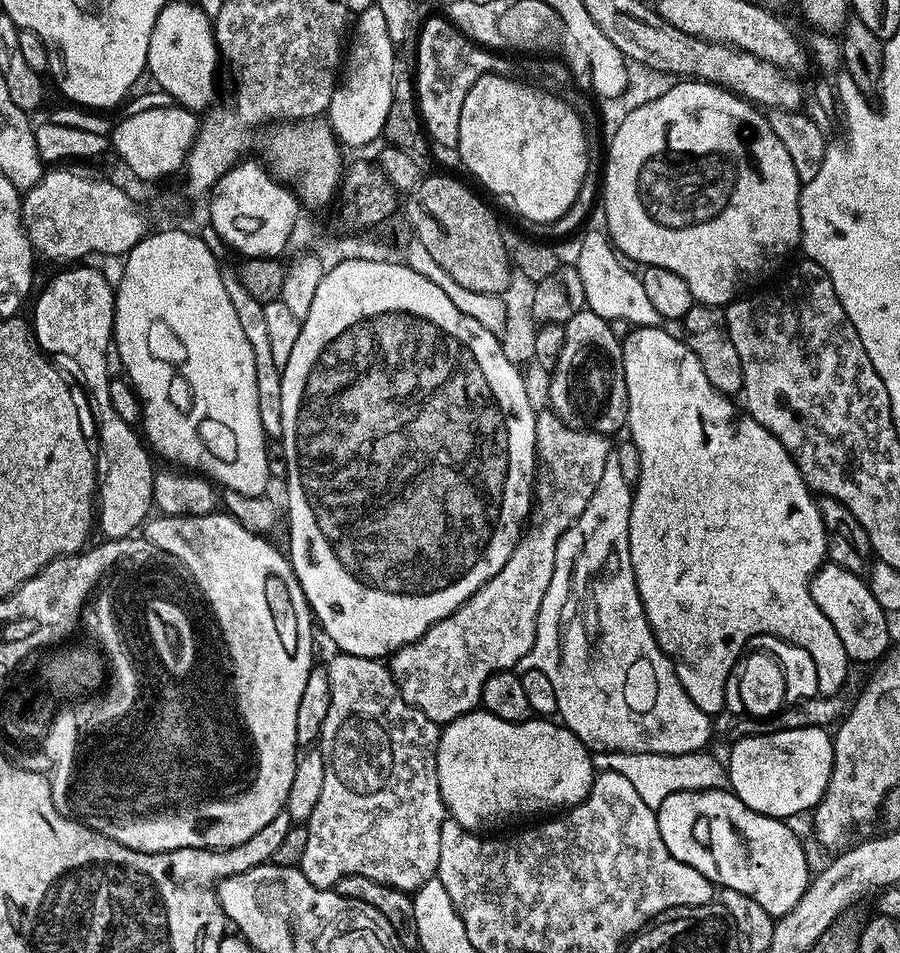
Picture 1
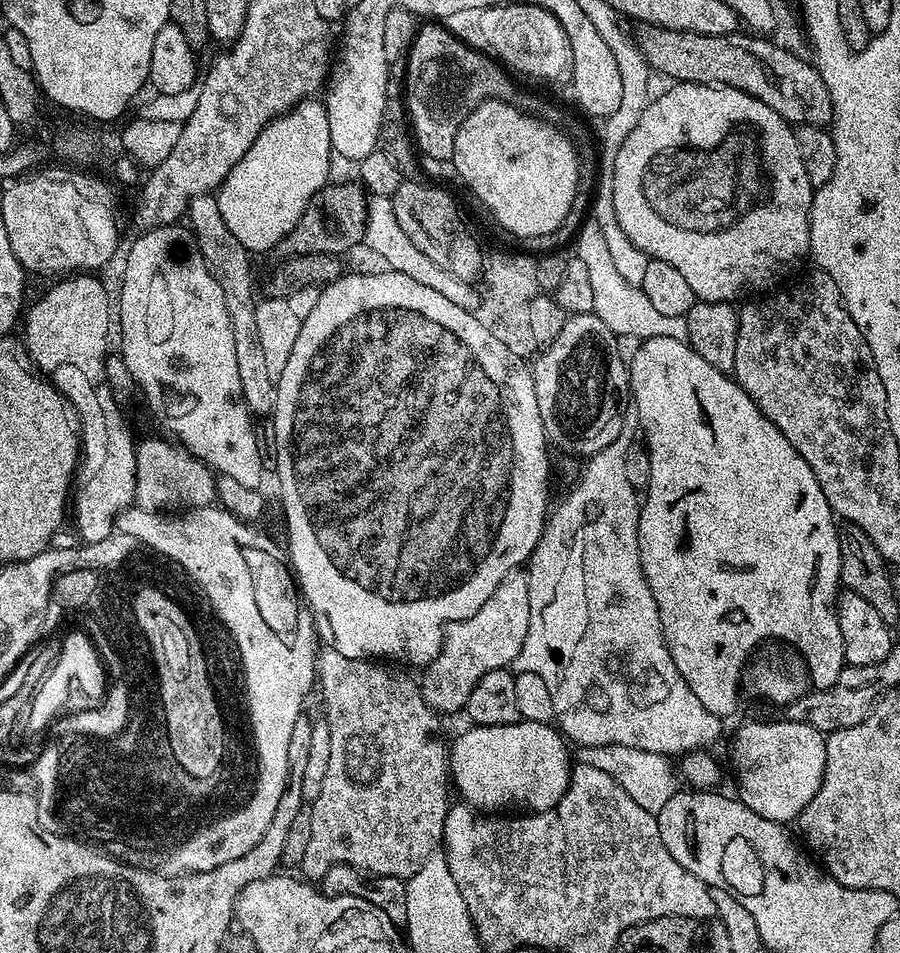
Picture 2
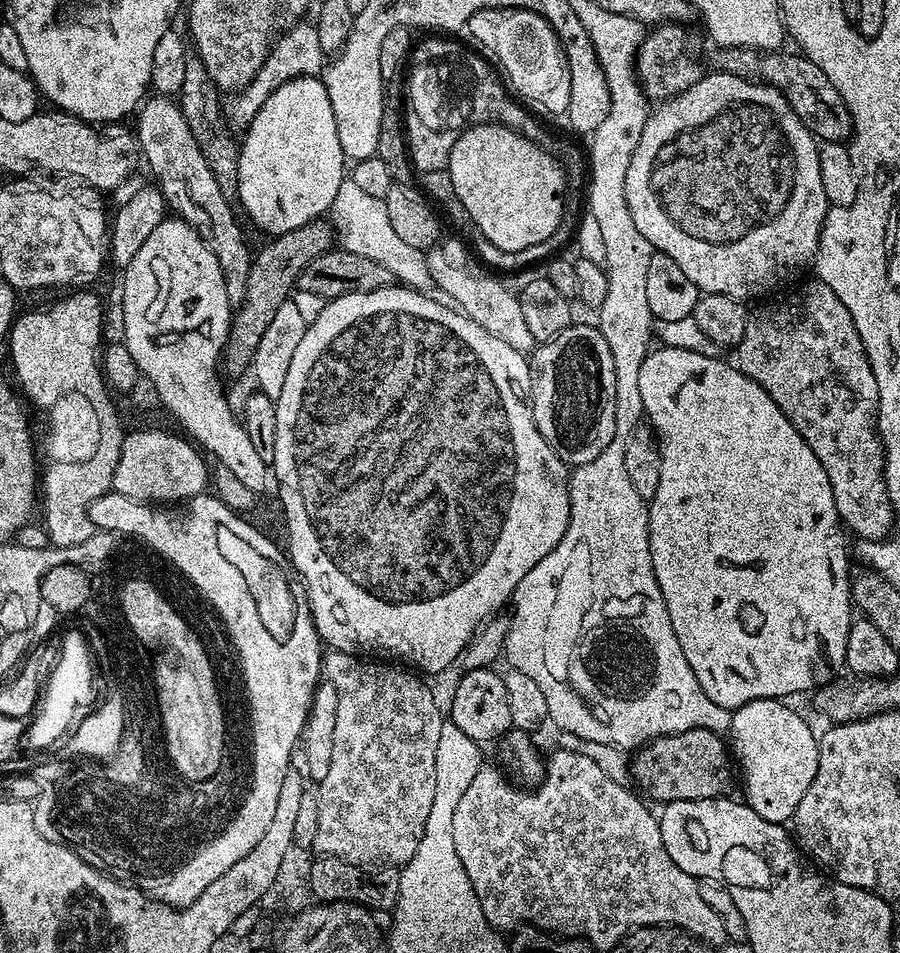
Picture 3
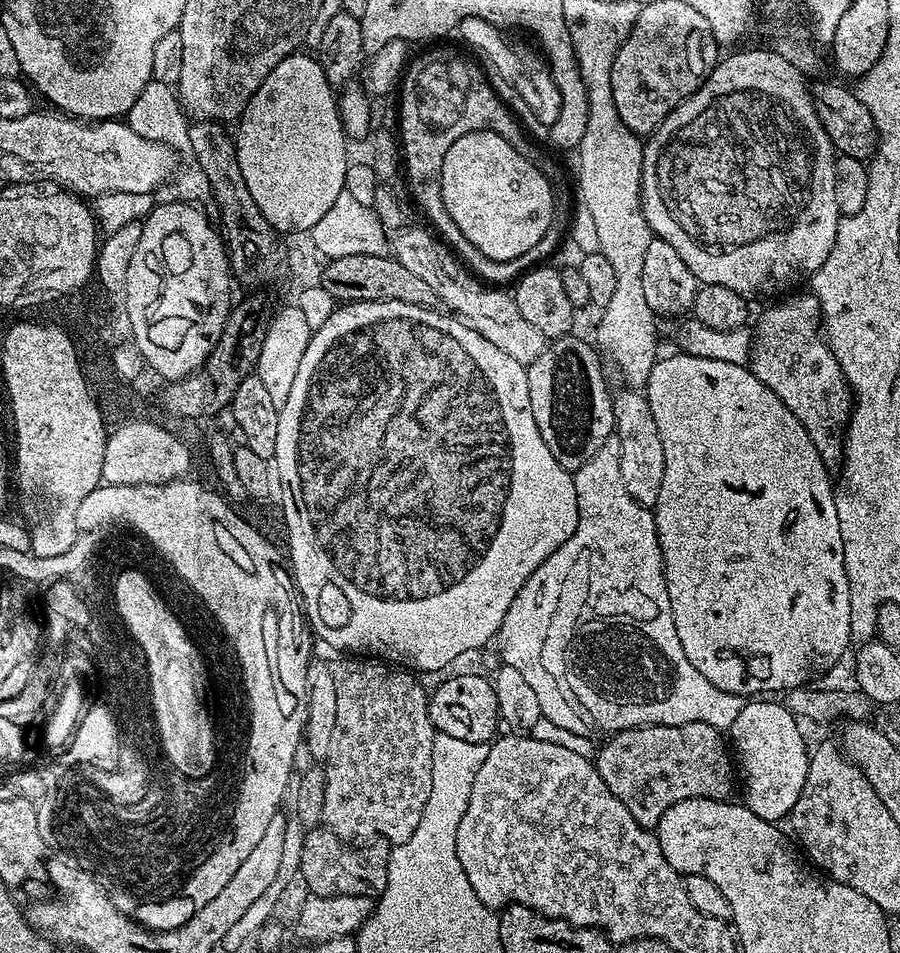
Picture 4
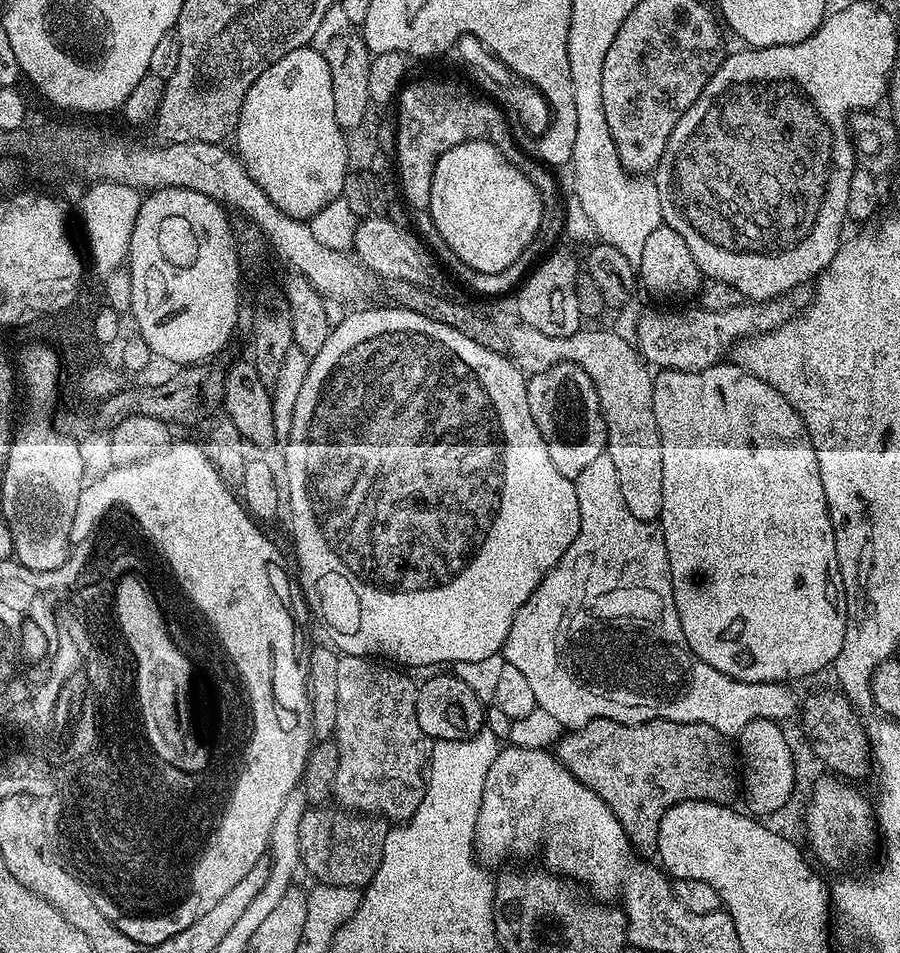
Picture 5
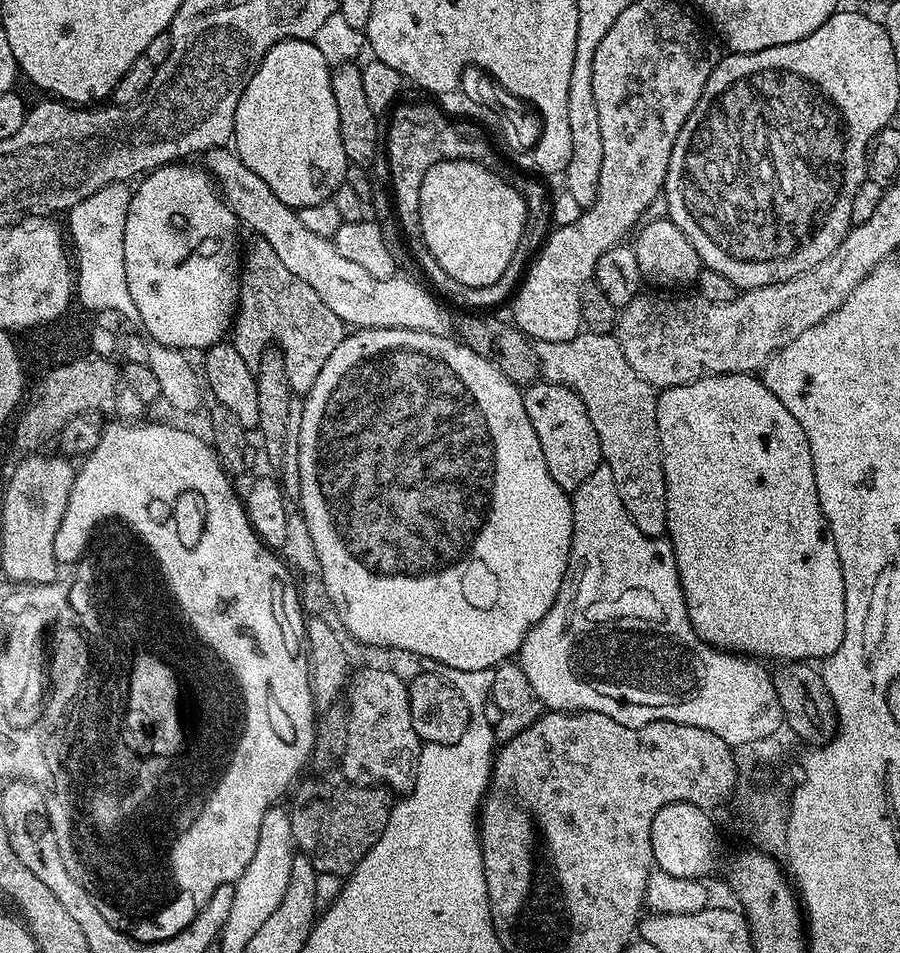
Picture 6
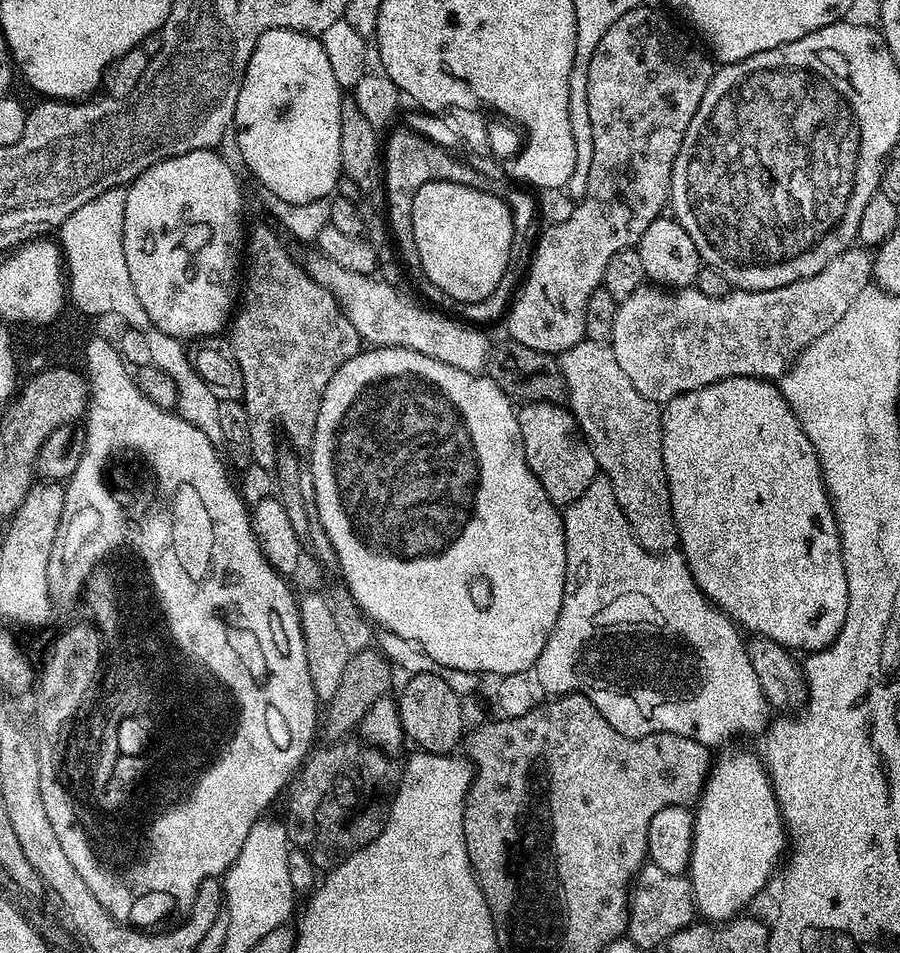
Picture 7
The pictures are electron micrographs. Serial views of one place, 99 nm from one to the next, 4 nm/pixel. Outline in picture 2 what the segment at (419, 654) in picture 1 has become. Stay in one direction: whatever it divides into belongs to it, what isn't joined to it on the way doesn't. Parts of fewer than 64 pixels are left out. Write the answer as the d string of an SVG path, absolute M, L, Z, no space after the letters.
M517 570L506 578L502 578L498 590L494 590L494 594L490 594L490 598L486 598L486 602L482 605L482 610L478 610L478 614L454 622L444 629L444 641L440 647L440 653L426 665L423 669L424 677L419 677L418 680L420 693L424 696L424 700L437 714L456 712L459 708L461 711L467 705L470 690L474 690L474 686L480 681L482 674L490 674L490 670L515 665L518 654L522 650L522 642L526 642L529 626L530 586L527 575L523 571Z

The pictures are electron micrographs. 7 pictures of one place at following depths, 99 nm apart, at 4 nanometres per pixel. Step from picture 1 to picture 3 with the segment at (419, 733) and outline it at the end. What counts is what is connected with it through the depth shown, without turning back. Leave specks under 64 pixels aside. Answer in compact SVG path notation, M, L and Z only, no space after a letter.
M328 650L322 656L322 672L326 680L333 684L338 698L337 717L334 729L334 754L331 757L330 770L326 778L319 781L323 784L323 797L318 798L318 832L312 848L320 856L337 856L351 864L361 866L403 866L414 858L418 842L426 830L426 818L430 818L430 805L434 803L434 762L438 758L438 737L442 735L445 717L440 717L440 708L436 705L436 696L419 680L415 671L392 662L381 662L376 658L365 658L360 654Z

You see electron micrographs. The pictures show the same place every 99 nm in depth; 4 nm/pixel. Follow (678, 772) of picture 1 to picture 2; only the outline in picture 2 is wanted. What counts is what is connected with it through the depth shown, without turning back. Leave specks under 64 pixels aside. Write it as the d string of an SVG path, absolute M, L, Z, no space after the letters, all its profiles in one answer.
M583 746L577 747L574 752L575 759L586 766L594 766L594 770L602 770L602 774L610 774L642 810L658 814L670 798L674 798L681 787L682 780L674 767L673 761L662 753L650 753L649 750L638 750L632 746Z

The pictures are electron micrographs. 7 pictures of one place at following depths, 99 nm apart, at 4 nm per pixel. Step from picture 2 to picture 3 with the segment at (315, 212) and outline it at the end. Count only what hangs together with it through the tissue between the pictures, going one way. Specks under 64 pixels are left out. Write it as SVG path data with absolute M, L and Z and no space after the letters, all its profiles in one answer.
M321 218L306 222L306 226L298 226L298 230L286 230L286 234L273 236L267 242L269 244L252 257L244 301L235 305L232 314L228 341L224 343L224 352L220 355L220 368L225 377L240 376L243 372L245 375L251 369L254 350L258 350L258 341L263 331L266 326L270 326L278 306L282 306L282 302L291 297L302 270L311 260L333 247L334 229L327 219Z

